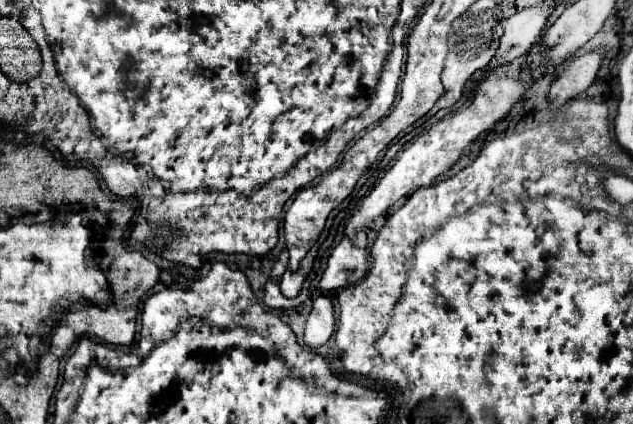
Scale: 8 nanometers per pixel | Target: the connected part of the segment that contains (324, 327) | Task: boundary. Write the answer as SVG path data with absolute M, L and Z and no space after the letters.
M319 296L313 302L313 310L307 318L305 326L305 344L311 348L323 346L335 328L335 316L333 316L333 304L329 296Z

